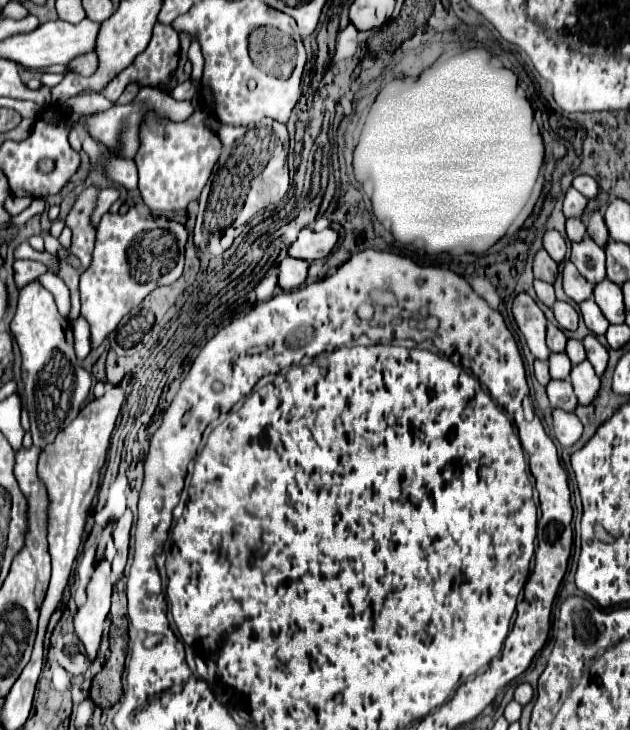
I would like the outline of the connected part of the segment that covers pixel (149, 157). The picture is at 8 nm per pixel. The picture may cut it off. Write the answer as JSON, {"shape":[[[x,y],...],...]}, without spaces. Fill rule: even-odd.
{"shape":[[[202,108],[184,122],[160,120],[156,112],[148,112],[148,116],[142,118],[140,148],[134,156],[134,162],[140,174],[138,190],[150,210],[178,212],[186,210],[192,200],[200,198],[200,192],[208,184],[222,152],[218,134],[204,124],[208,112],[208,108]]]}

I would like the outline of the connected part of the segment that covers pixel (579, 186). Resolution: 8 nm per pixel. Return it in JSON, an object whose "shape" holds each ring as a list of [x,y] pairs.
{"shape":[[[576,176],[572,184],[580,194],[584,194],[588,200],[594,200],[598,196],[598,184],[592,176]]]}

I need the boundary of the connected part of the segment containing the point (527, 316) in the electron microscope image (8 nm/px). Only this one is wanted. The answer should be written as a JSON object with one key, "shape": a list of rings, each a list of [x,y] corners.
{"shape":[[[518,294],[512,306],[516,324],[520,328],[520,332],[524,334],[530,352],[534,354],[536,360],[546,362],[548,356],[552,354],[550,348],[546,346],[546,316],[544,312],[538,308],[538,304],[528,296],[528,294]]]}

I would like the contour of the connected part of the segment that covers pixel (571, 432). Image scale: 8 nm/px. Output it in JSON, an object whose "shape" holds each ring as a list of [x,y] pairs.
{"shape":[[[552,410],[554,416],[554,436],[562,444],[562,448],[574,446],[582,436],[582,422],[576,414],[564,410]]]}

